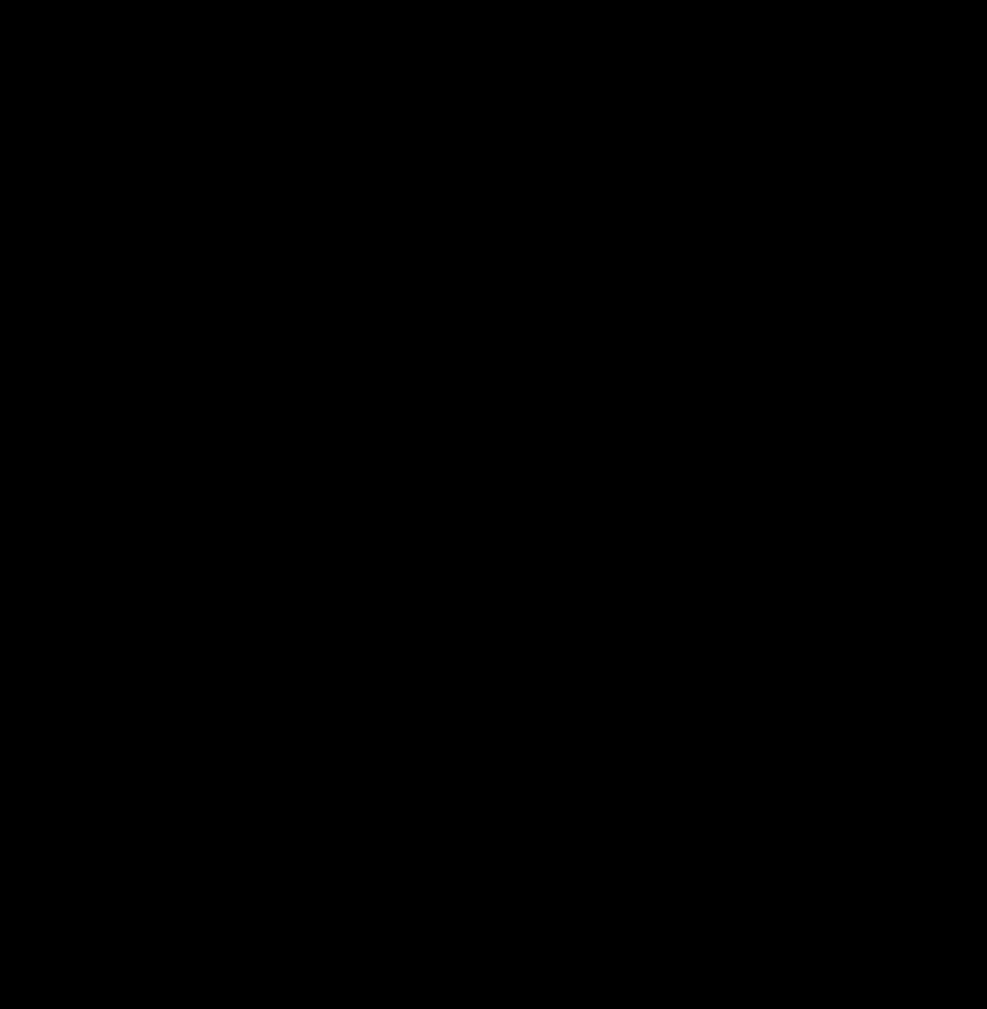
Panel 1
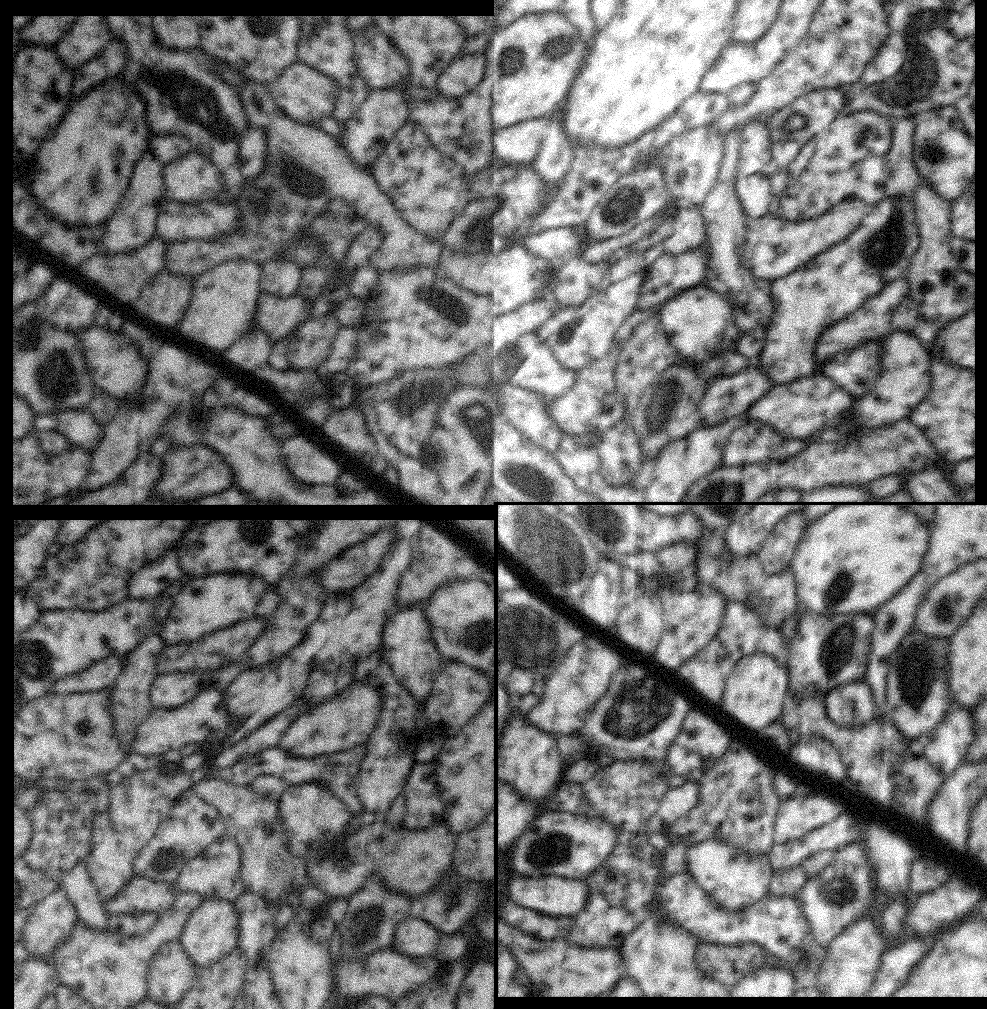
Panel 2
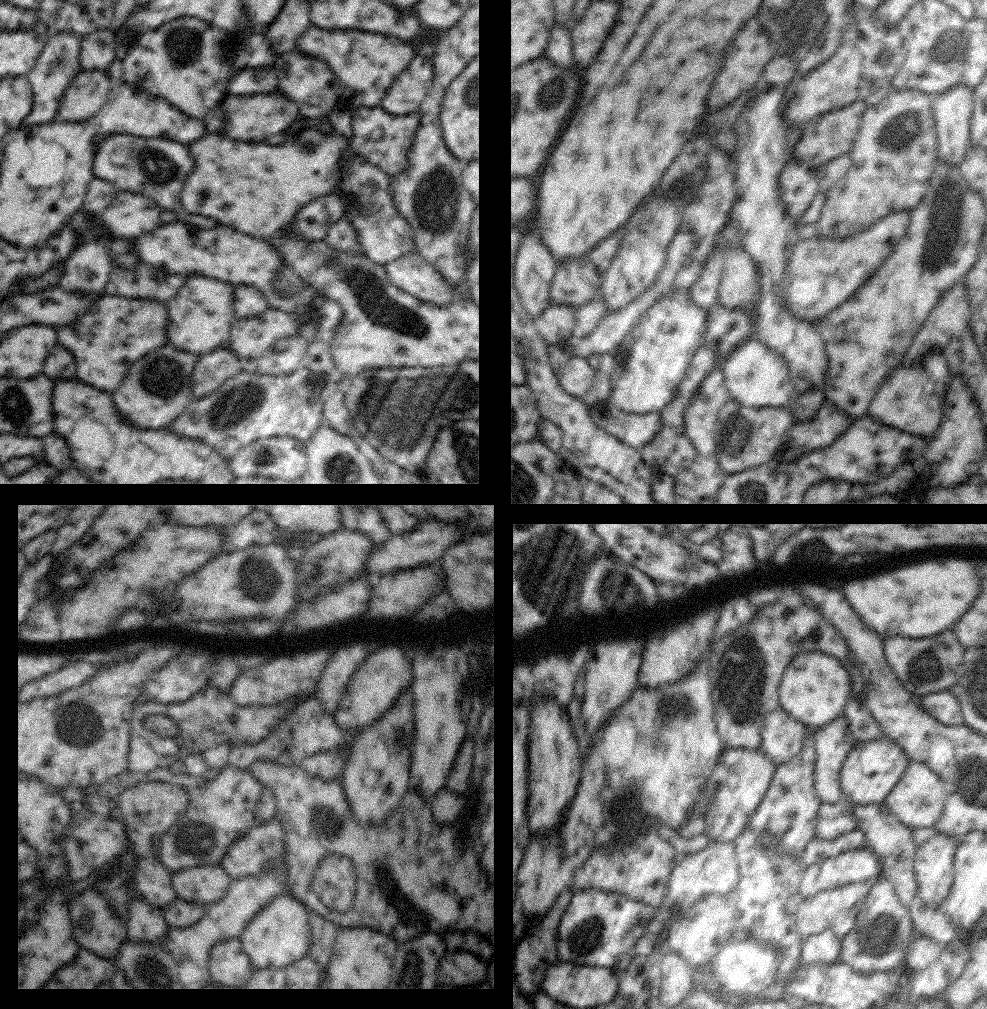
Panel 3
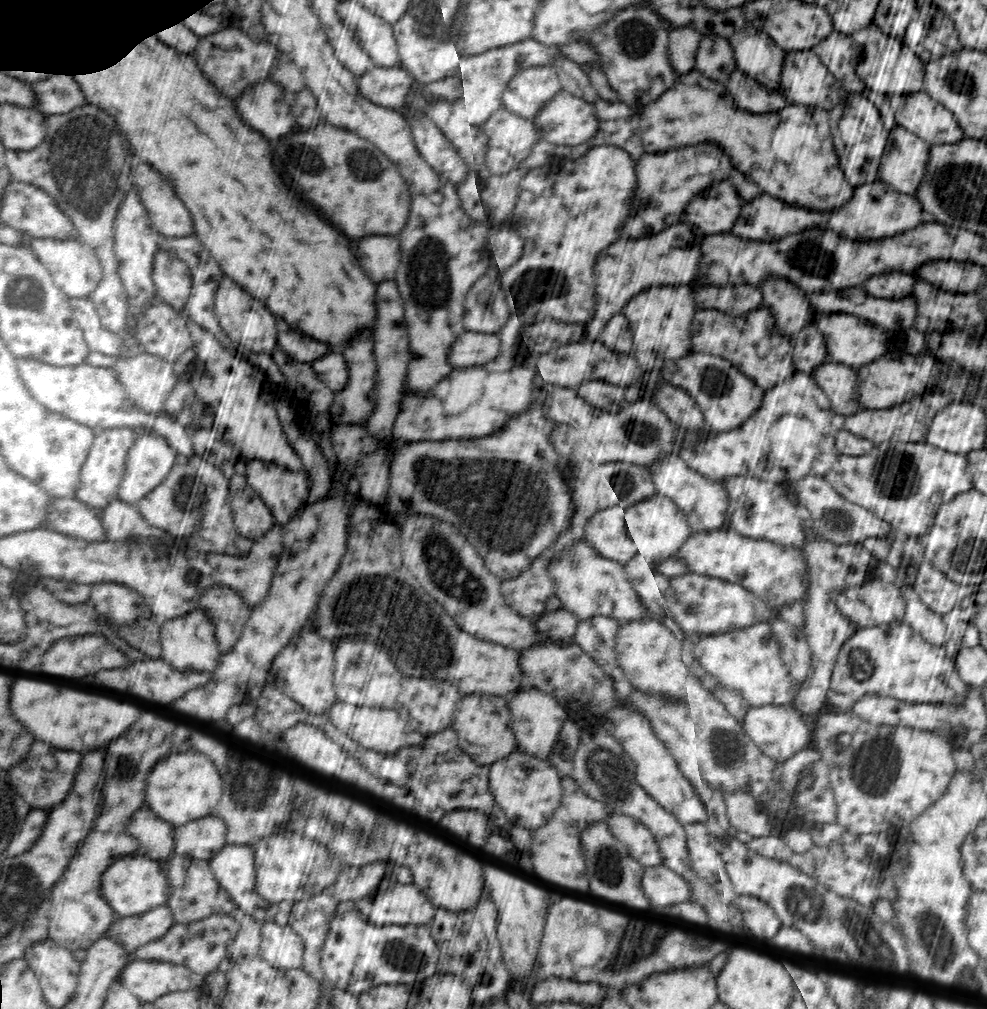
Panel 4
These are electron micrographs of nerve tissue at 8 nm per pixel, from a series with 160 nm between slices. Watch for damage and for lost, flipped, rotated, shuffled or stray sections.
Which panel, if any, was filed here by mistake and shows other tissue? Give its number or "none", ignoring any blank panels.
none

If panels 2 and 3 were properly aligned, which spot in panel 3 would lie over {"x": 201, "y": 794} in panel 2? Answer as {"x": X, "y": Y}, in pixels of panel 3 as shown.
{"x": 244, "y": 766}

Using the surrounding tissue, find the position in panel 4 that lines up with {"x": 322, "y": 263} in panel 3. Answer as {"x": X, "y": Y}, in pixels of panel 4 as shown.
{"x": 537, "y": 288}

